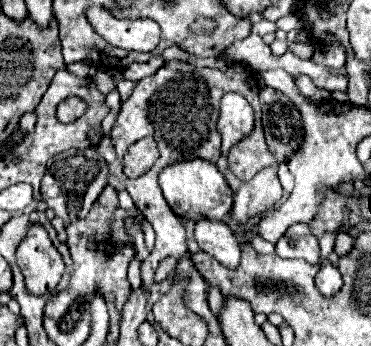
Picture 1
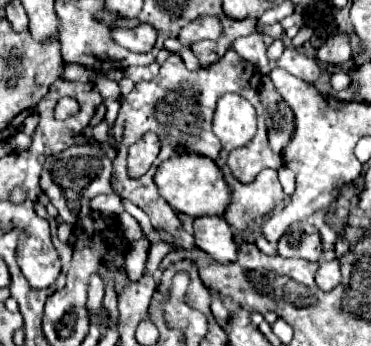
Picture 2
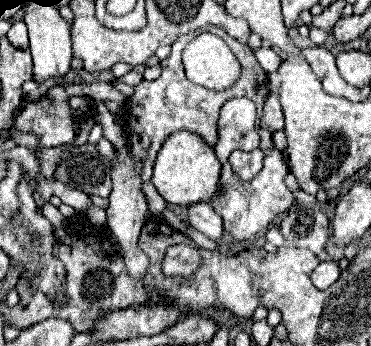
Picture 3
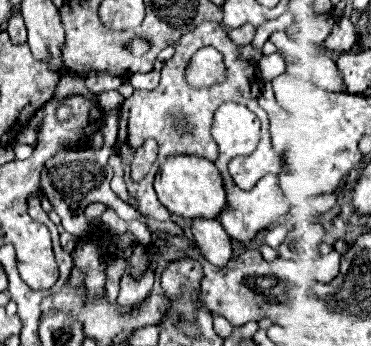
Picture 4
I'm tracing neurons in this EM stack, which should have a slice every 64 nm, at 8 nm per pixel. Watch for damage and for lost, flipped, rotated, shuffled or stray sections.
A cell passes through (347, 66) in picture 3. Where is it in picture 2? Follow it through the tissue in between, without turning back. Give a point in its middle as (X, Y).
(370, 82)

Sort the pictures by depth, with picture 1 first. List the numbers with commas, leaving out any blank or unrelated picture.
1, 2, 4, 3

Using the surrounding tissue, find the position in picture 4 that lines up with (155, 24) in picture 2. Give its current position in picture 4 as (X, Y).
(155, 31)

